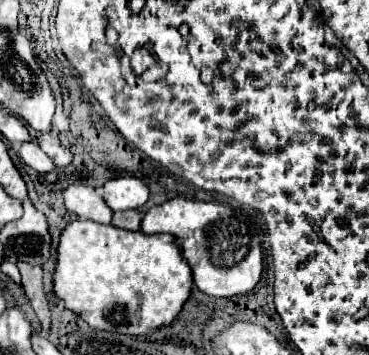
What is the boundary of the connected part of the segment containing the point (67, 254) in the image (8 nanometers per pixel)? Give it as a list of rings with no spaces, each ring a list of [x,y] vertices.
[[[71,222],[57,250],[55,294],[91,328],[121,334],[151,334],[169,326],[191,296],[193,272],[171,234],[143,234],[97,224]]]

